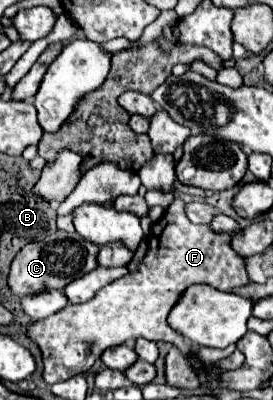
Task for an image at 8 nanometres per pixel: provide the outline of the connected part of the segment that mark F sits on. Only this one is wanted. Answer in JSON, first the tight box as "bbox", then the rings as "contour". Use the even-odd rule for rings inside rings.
{"bbox":[28,200,250,384],"contour":[[[174,200],[164,216],[152,226],[148,250],[138,270],[100,288],[92,300],[84,304],[66,304],[48,320],[28,326],[28,336],[40,346],[44,356],[44,380],[56,384],[86,372],[102,356],[106,348],[124,344],[128,338],[146,338],[152,342],[170,342],[184,356],[192,354],[188,340],[170,332],[166,316],[180,300],[182,292],[192,284],[208,284],[216,290],[232,290],[250,282],[246,260],[230,246],[230,234],[216,234],[208,226],[196,226],[184,216],[184,202]]]}

